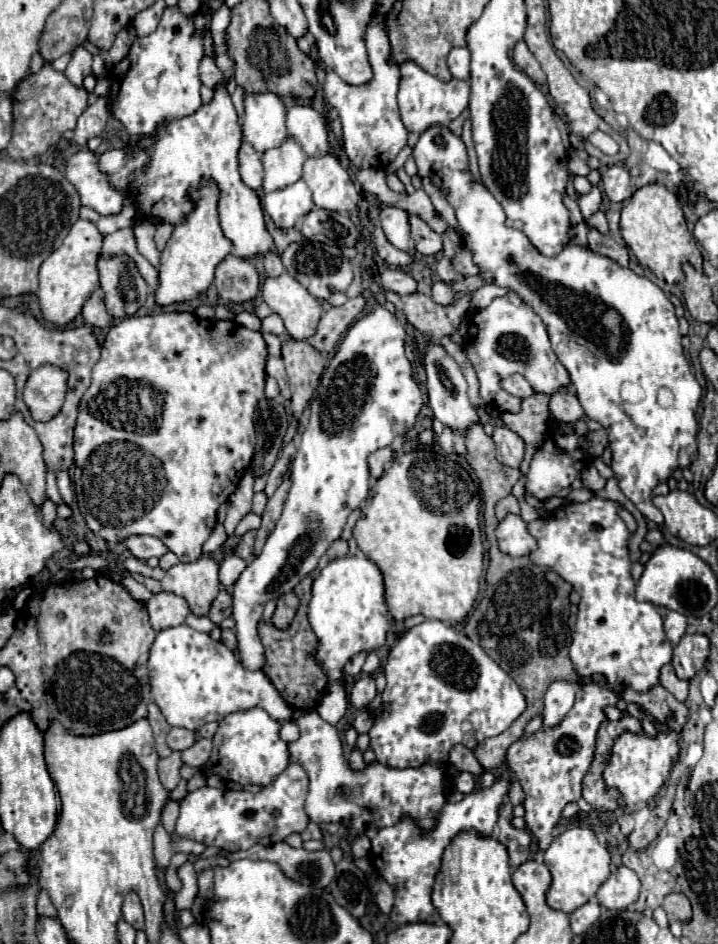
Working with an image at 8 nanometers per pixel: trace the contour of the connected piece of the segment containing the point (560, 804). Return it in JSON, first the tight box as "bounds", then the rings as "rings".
{"bounds":[507,684,617,850],"rings":[[[587,684],[577,690],[577,700],[569,714],[555,726],[555,730],[537,730],[531,736],[519,738],[507,750],[507,768],[519,778],[525,792],[525,822],[529,830],[539,838],[539,848],[545,850],[551,844],[553,826],[561,818],[561,810],[569,802],[581,798],[581,782],[589,770],[595,750],[595,734],[605,720],[603,706],[615,706],[617,694],[597,684]]]}

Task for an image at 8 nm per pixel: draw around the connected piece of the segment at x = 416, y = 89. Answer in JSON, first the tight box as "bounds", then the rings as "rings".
{"bounds":[399,62,469,134],"rings":[[[403,62],[399,70],[401,70],[399,110],[401,110],[401,120],[409,132],[421,134],[433,124],[449,126],[449,122],[455,120],[469,106],[469,82],[459,78],[451,78],[449,82],[443,82],[437,76],[425,72],[415,62]]]}

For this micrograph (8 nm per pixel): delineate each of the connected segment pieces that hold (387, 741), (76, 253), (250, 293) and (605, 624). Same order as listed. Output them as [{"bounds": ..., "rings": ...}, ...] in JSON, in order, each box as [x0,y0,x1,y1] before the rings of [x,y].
[{"bounds":[369,620,525,768],"rings":[[[425,620],[409,628],[391,648],[383,674],[387,678],[387,688],[383,690],[383,704],[375,716],[375,724],[369,730],[369,736],[377,760],[385,766],[407,768],[421,766],[429,760],[445,762],[453,744],[475,748],[485,738],[507,730],[513,720],[525,712],[525,698],[513,678],[501,670],[479,644],[471,642],[465,634],[459,634],[453,626],[441,620]]]},{"bounds":[39,220,103,324],"rings":[[[77,220],[69,234],[65,236],[63,244],[47,256],[47,260],[39,268],[39,306],[45,320],[53,324],[69,324],[83,308],[85,300],[91,296],[95,288],[99,288],[99,274],[97,274],[97,256],[101,252],[103,236],[99,234],[97,226],[89,220]]]},{"bounds":[213,254,259,302],"rings":[[[229,254],[219,268],[215,268],[213,284],[225,302],[245,302],[255,298],[259,290],[259,274],[251,260]]]},{"bounds":[527,498,673,692],"rings":[[[591,498],[583,504],[567,504],[545,518],[527,524],[537,540],[537,550],[529,554],[533,564],[547,566],[567,580],[581,596],[577,624],[569,656],[579,676],[601,672],[617,692],[633,688],[647,692],[659,684],[659,670],[671,662],[673,646],[665,638],[663,620],[655,604],[637,602],[631,578],[629,538],[625,522],[617,514],[615,502]]]}]

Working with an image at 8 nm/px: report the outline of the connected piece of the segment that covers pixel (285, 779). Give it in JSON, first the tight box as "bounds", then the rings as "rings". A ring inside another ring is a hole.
{"bounds":[175,762,309,852],"rings":[[[291,762],[273,784],[263,786],[257,794],[245,790],[219,790],[203,786],[189,792],[179,804],[181,814],[177,818],[175,832],[183,838],[191,838],[205,846],[217,846],[229,852],[247,850],[253,844],[275,844],[291,832],[305,830],[309,818],[303,810],[309,778],[299,762]]]}

